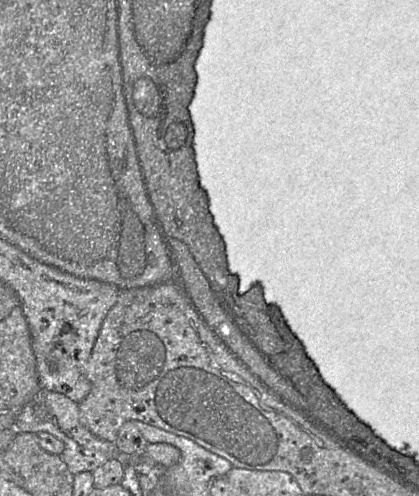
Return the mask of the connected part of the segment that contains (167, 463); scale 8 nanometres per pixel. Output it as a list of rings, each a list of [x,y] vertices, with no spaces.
[[[162,443],[148,444],[144,455],[138,458],[135,471],[140,475],[155,475],[158,470],[165,470],[178,463],[181,452],[174,446]]]

